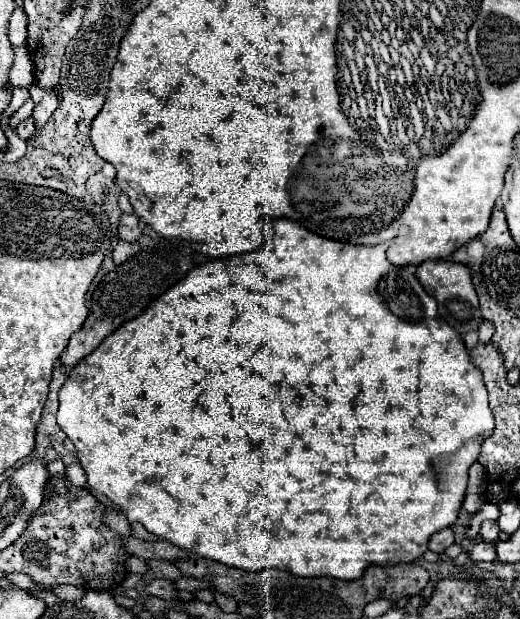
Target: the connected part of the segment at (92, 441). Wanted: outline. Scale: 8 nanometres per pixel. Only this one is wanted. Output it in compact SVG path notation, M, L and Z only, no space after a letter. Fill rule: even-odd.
M277 219L273 221L273 235L269 237L271 241L259 247L259 251L251 251L247 255L231 255L231 257L219 257L219 259L209 259L203 265L197 265L191 269L191 275L187 279L175 283L171 291L165 291L147 311L143 311L139 317L123 323L113 335L109 335L91 355L87 355L79 365L73 367L73 371L67 375L61 391L59 391L59 411L57 411L57 425L67 433L67 437L73 441L77 449L79 463L85 469L87 483L91 489L103 493L111 503L115 503L129 523L141 523L149 533L181 547L187 549L199 557L213 559L219 563L225 563L229 567L239 567L245 571L263 571L269 567L275 569L287 569L299 577L323 577L331 575L335 579L351 581L359 579L363 571L369 565L395 565L395 563L411 563L419 559L427 551L427 543L433 533L451 527L457 521L457 515L463 507L465 491L467 491L467 471L469 467L477 461L481 443L493 433L493 413L489 409L489 399L487 399L487 389L481 381L481 371L473 367L465 343L457 331L453 331L443 319L435 315L435 299L419 289L419 281L415 277L413 267L393 267L387 257L387 245L349 245L349 243L339 243L331 239L323 239L305 227L297 227L295 221L291 219Z

